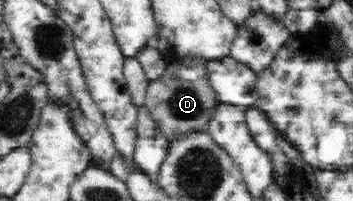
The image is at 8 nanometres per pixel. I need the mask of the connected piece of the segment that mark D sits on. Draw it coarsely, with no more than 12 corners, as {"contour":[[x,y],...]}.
{"contour":[[168,56],[145,106],[173,142],[206,132],[220,101],[206,61]]}

